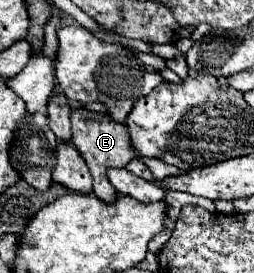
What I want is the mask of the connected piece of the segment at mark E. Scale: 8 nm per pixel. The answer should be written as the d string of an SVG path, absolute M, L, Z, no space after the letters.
M76 107L70 115L72 121L72 143L88 163L88 169L94 177L94 195L100 197L102 201L114 201L116 199L116 189L110 185L106 177L108 167L126 167L128 161L136 157L134 149L130 149L130 135L126 133L126 125L116 123L108 115L92 113L84 107Z

